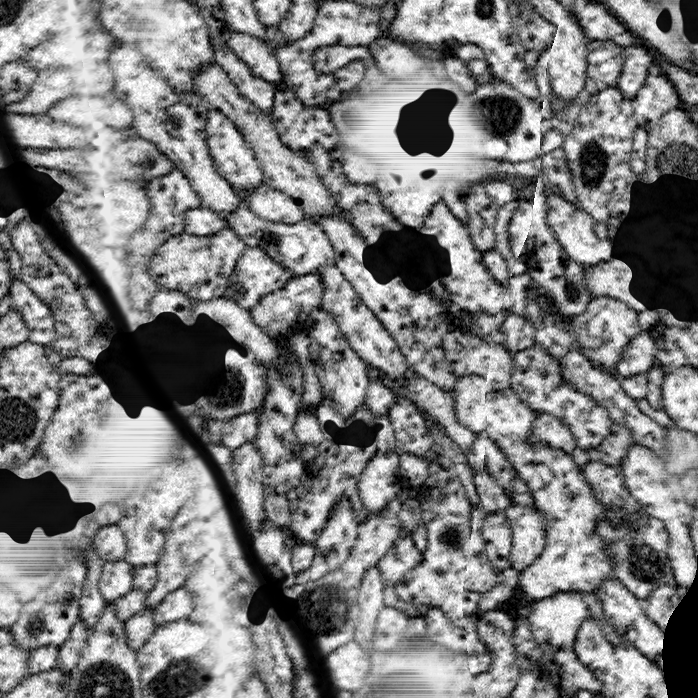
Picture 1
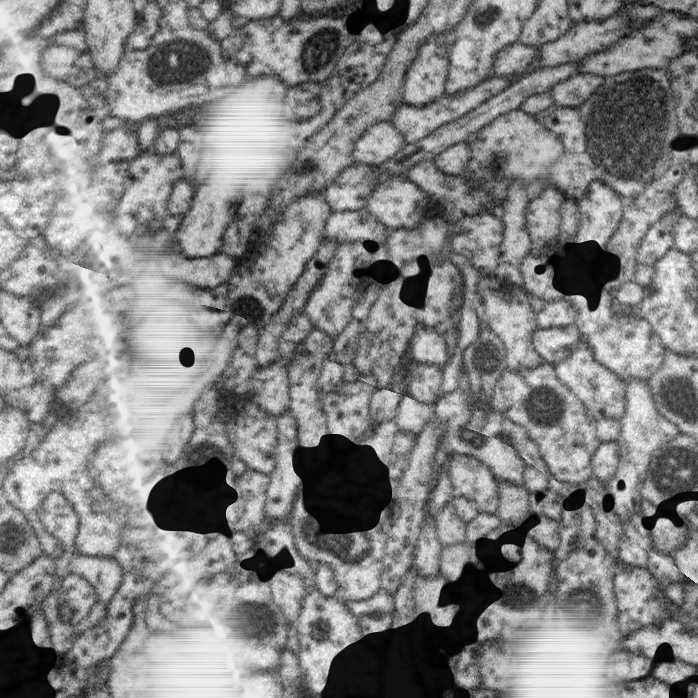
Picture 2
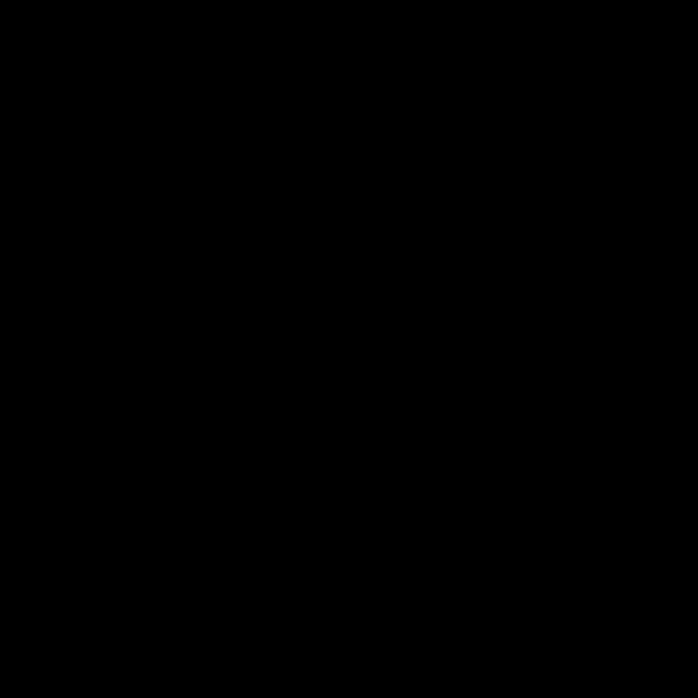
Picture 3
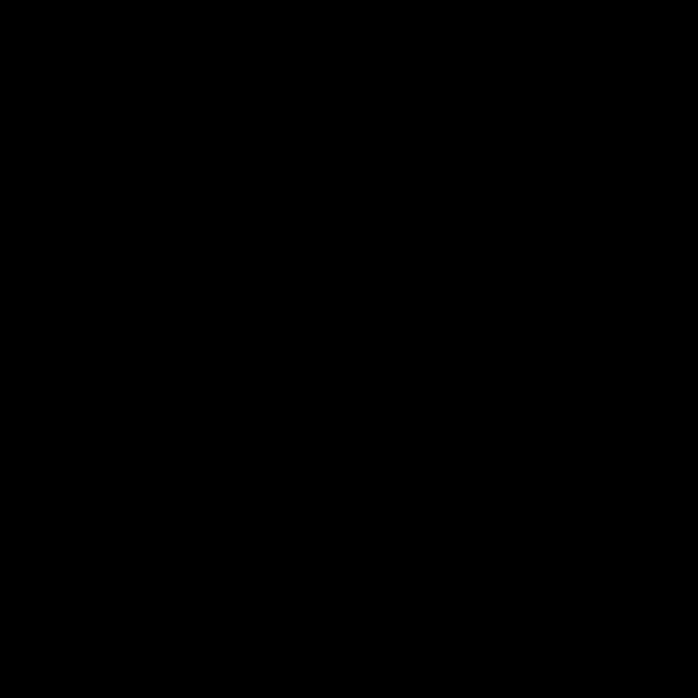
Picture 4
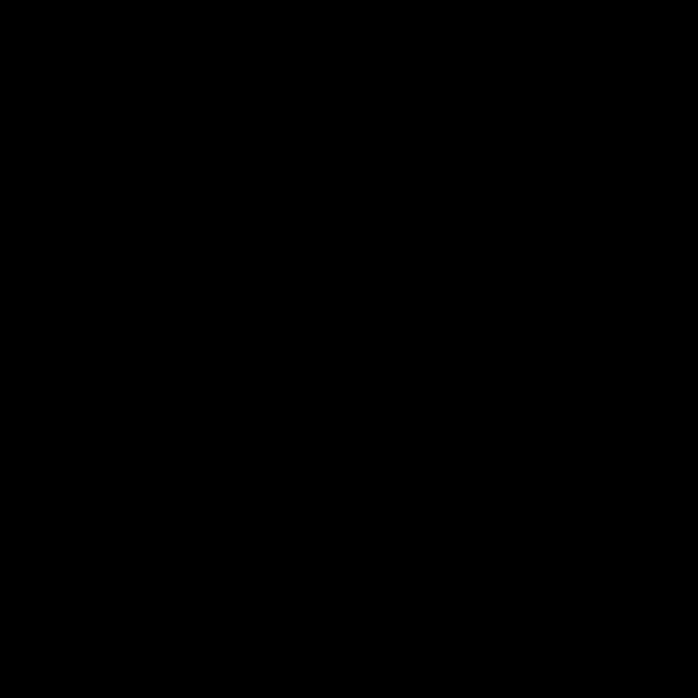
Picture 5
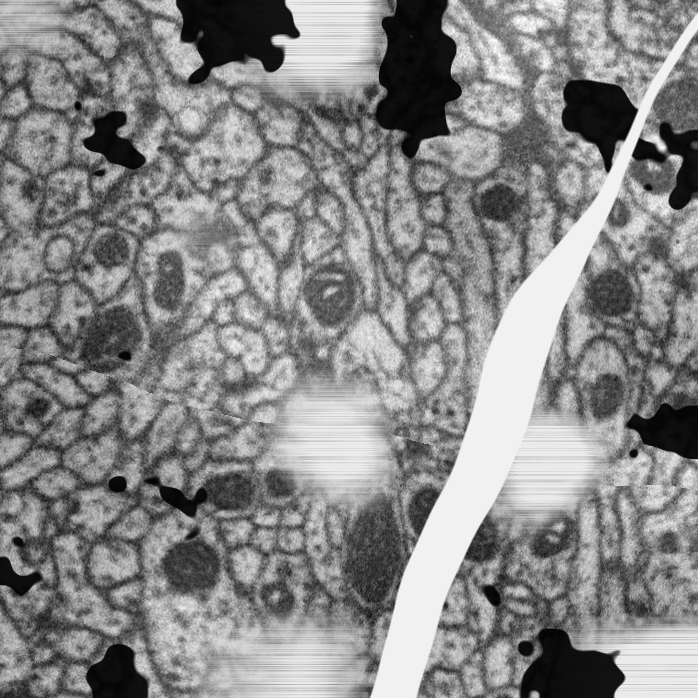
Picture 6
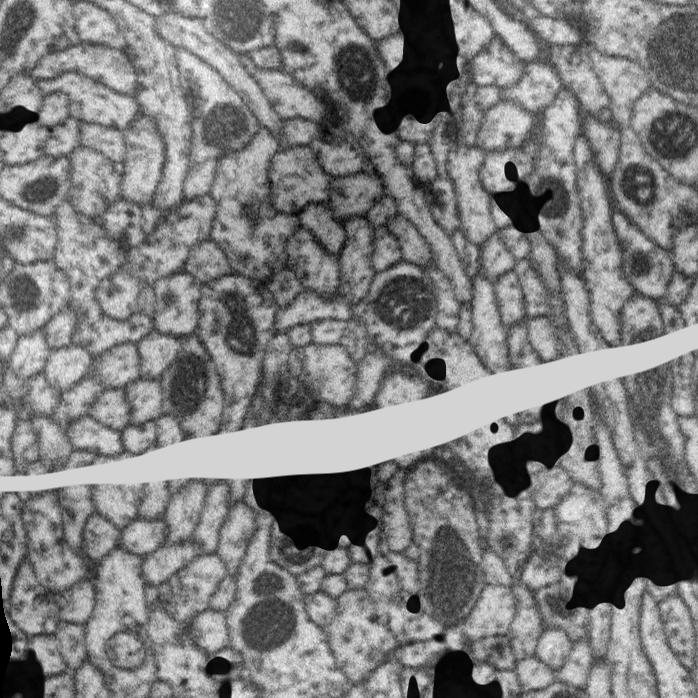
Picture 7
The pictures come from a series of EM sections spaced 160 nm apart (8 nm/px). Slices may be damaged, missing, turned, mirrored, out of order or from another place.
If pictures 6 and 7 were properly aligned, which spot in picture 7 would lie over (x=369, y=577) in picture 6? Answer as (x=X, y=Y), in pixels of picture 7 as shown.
(x=450, y=607)

